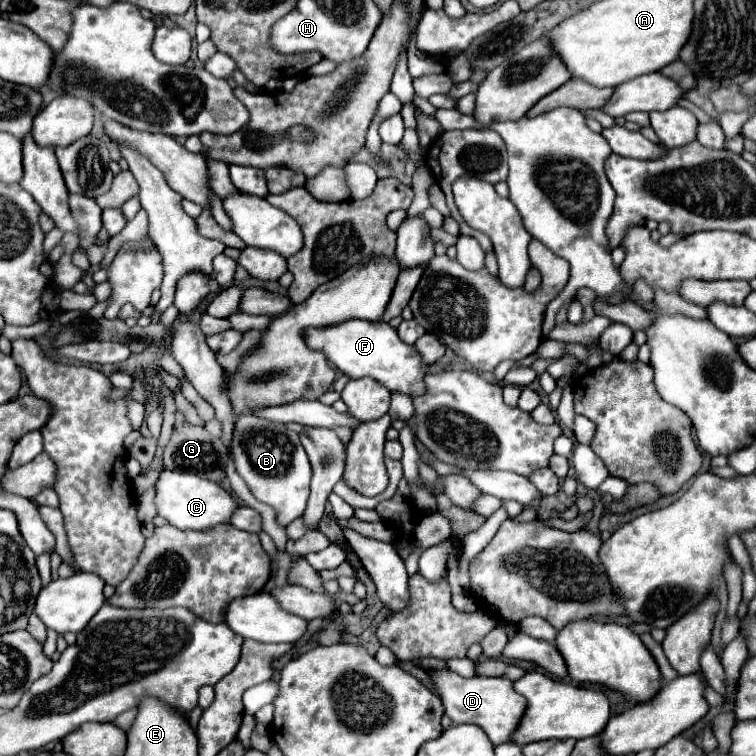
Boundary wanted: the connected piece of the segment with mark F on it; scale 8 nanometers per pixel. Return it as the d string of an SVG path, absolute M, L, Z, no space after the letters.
M348 320L338 326L322 328L322 330L308 330L306 334L308 346L314 350L322 350L334 366L338 366L348 378L362 378L370 376L384 384L390 392L400 392L410 398L420 396L426 376L426 364L422 362L420 354L416 354L414 346L402 342L396 330L386 322L366 322L366 320Z

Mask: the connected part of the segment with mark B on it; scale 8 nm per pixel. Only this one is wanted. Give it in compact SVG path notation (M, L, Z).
M256 414L238 416L230 442L230 458L250 492L276 510L276 520L282 526L288 526L294 518L304 514L310 496L312 470L296 432L280 422L268 422Z

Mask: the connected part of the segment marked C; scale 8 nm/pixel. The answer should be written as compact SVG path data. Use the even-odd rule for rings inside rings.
M164 470L156 482L158 514L162 518L166 518L168 524L172 524L180 530L208 530L218 524L228 524L232 514L238 510L238 506L240 504L232 498L232 494L228 490L224 490L216 482L210 482L196 474Z

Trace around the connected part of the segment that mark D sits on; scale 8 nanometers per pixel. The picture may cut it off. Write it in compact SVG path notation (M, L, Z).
M428 670L428 676L440 696L446 716L454 724L476 724L480 726L494 746L504 744L510 740L512 732L516 730L520 716L526 708L526 698L512 690L512 682L508 678L486 678L486 676L472 676L464 678L450 670Z

